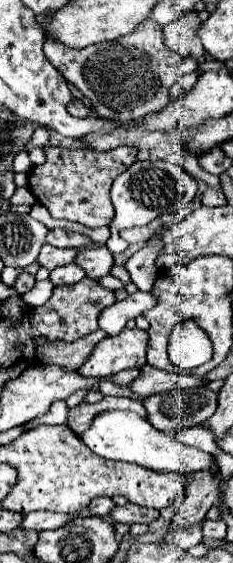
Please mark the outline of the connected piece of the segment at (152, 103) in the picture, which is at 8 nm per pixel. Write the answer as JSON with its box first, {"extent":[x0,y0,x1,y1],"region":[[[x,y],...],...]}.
{"extent":[43,19,183,123],"region":[[[151,19],[139,23],[133,33],[117,39],[117,47],[115,43],[101,43],[101,47],[67,49],[47,39],[43,51],[51,65],[91,99],[95,115],[119,123],[129,123],[163,111],[169,103],[169,89],[181,79],[177,65],[183,57],[163,43],[161,25]]]}

